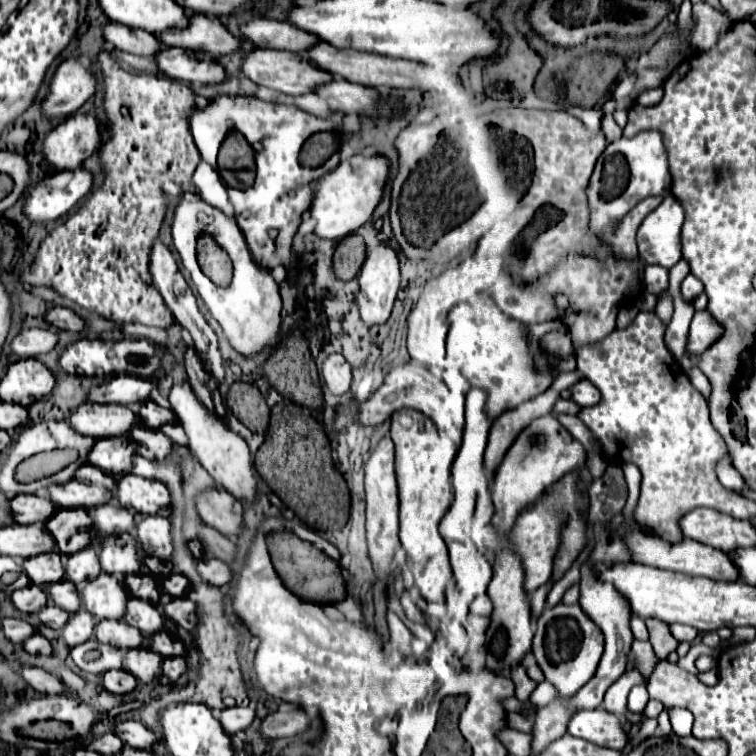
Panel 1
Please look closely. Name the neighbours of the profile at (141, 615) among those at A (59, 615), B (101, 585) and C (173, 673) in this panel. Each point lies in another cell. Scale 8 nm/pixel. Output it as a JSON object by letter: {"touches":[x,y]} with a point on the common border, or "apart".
{"A":"apart","B":{"touches":[126,607]},"C":"apart"}

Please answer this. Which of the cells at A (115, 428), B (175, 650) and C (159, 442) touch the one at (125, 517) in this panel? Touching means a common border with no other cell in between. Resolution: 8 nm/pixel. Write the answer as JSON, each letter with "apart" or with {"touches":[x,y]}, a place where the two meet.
{"A":"apart","B":"apart","C":"apart"}

